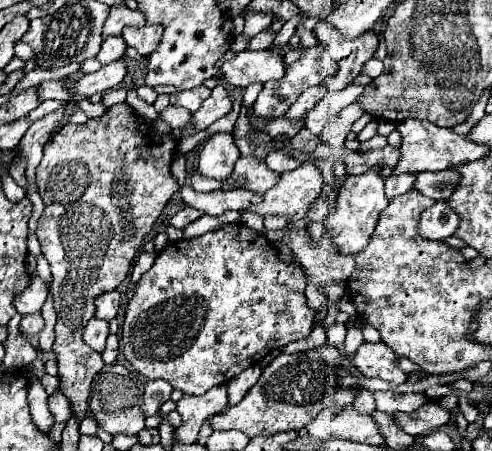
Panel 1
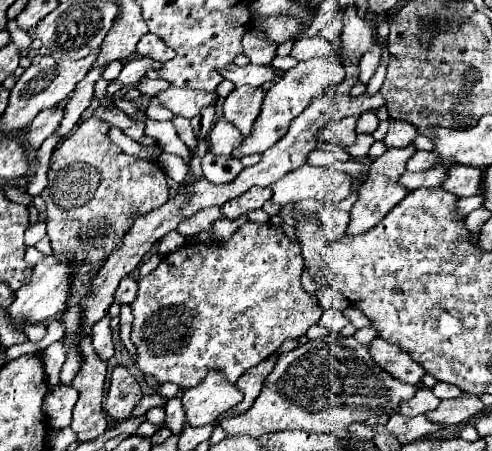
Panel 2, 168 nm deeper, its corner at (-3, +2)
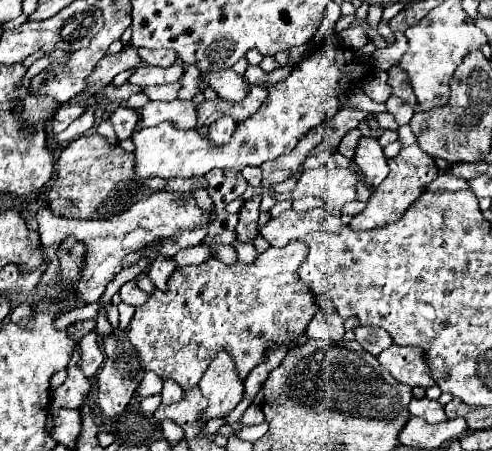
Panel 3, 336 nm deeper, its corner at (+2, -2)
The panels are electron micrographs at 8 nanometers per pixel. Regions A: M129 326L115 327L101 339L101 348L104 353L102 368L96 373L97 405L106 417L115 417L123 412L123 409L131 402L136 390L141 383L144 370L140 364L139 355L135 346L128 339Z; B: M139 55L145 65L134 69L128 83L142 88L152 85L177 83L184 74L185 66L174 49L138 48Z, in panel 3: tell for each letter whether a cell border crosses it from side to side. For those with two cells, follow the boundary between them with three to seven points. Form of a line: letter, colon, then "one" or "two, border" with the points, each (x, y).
A: one
B: two, border (178, 60), (164, 67), (145, 64)

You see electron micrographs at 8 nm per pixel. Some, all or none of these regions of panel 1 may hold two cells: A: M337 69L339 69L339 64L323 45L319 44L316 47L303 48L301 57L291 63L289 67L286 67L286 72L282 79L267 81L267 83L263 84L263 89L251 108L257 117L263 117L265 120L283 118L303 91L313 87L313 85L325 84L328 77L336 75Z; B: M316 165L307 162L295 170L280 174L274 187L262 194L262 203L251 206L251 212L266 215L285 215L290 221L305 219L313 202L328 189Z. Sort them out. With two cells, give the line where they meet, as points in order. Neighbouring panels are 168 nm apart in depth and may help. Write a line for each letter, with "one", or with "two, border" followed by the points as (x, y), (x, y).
A: one
B: one

